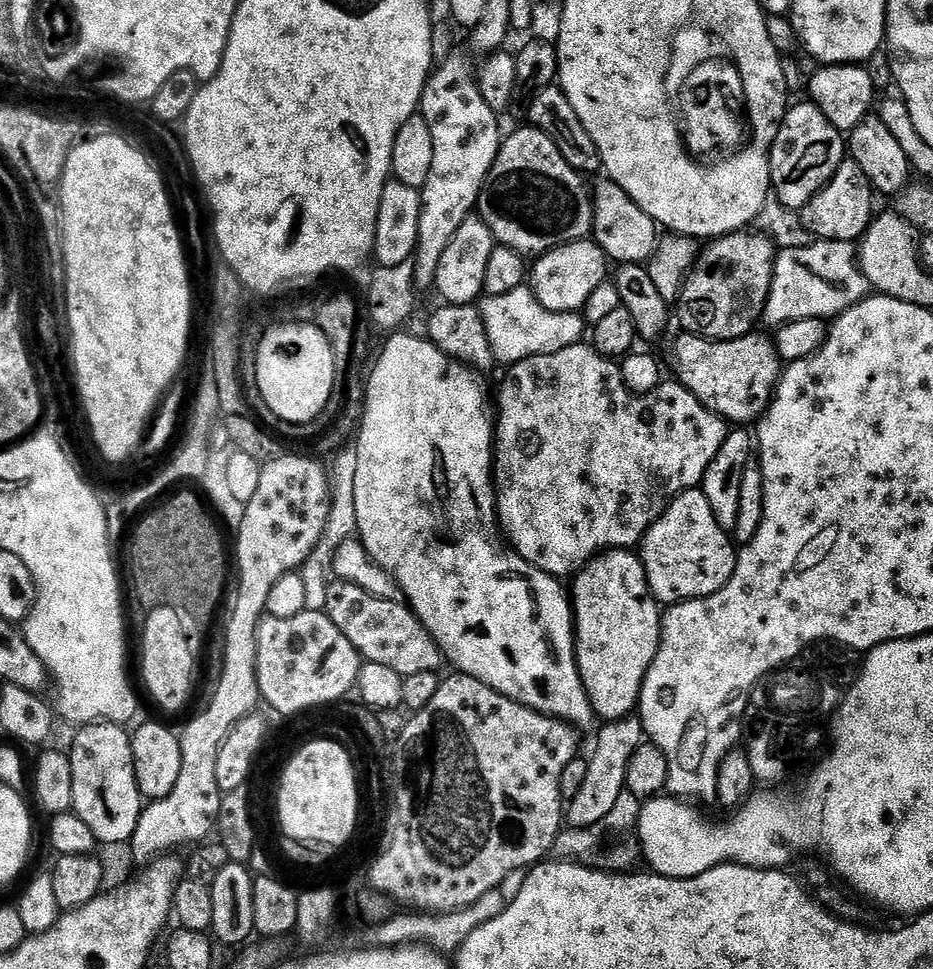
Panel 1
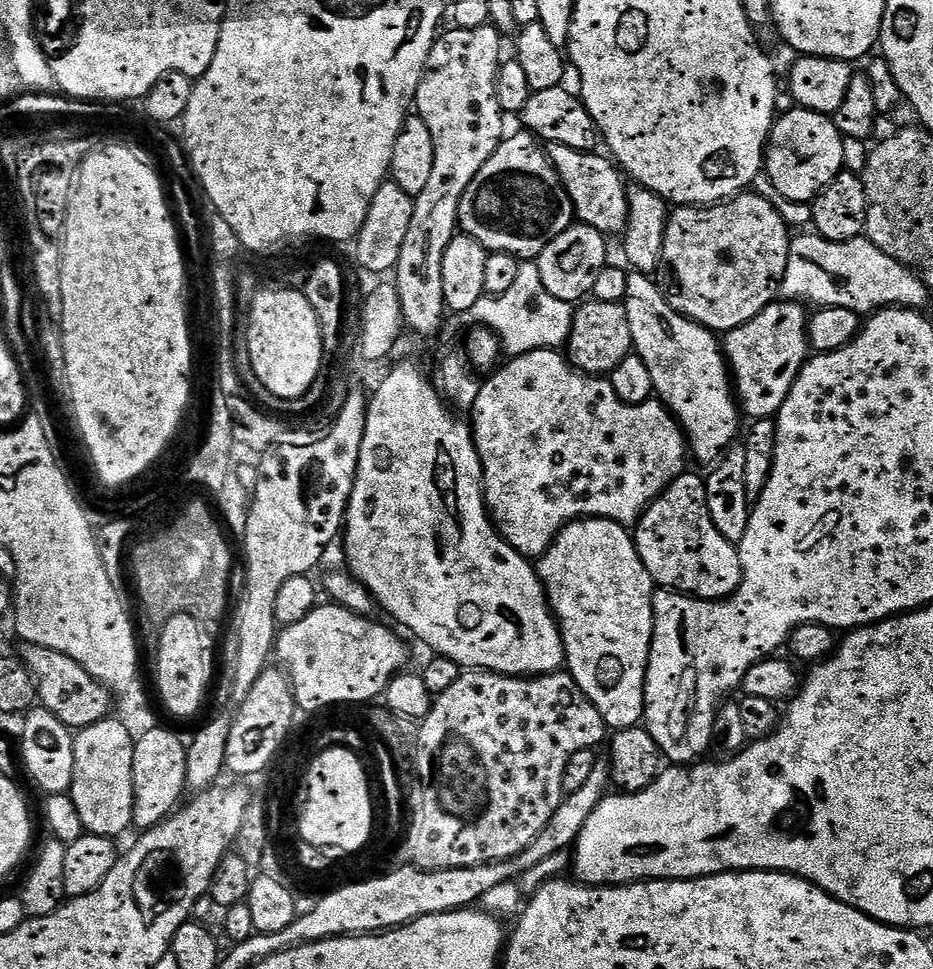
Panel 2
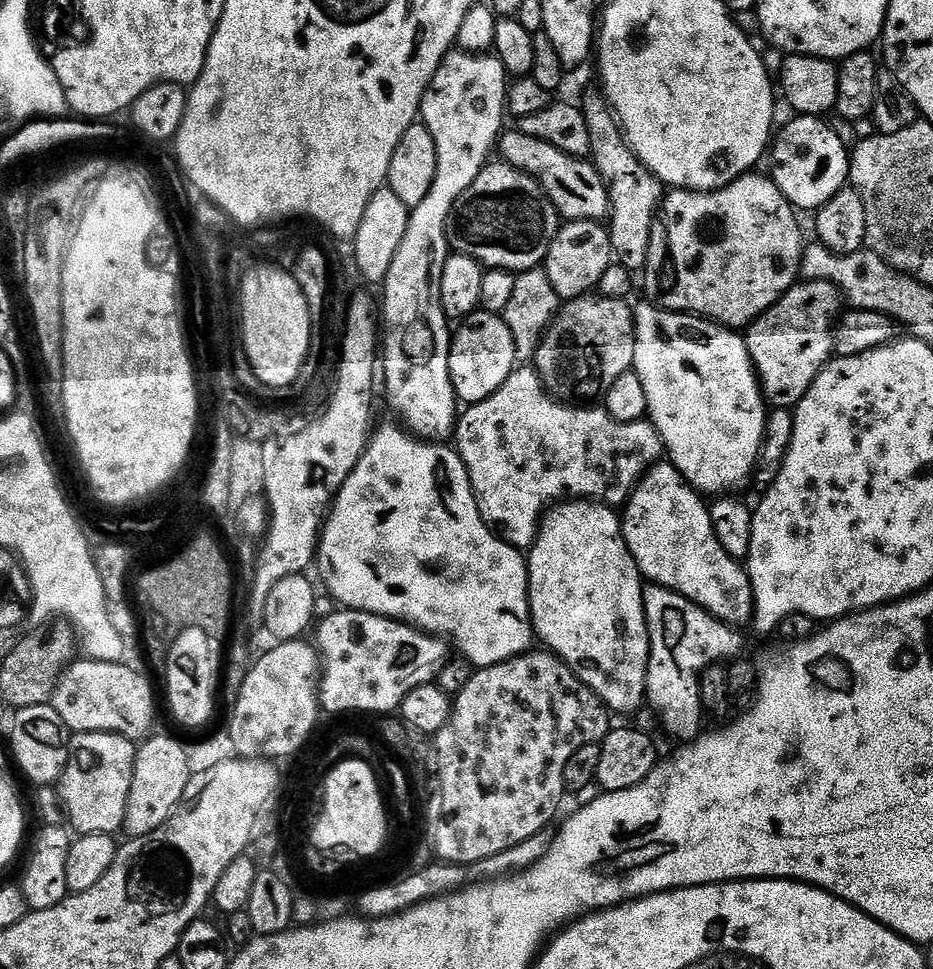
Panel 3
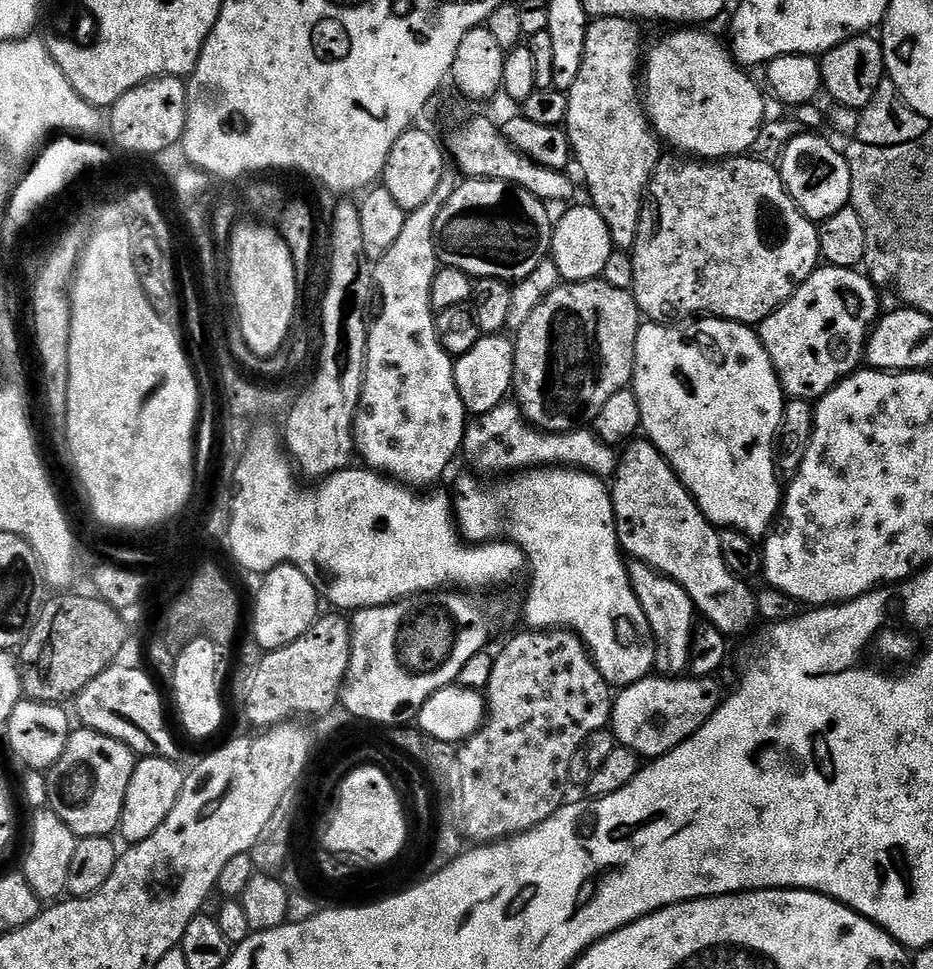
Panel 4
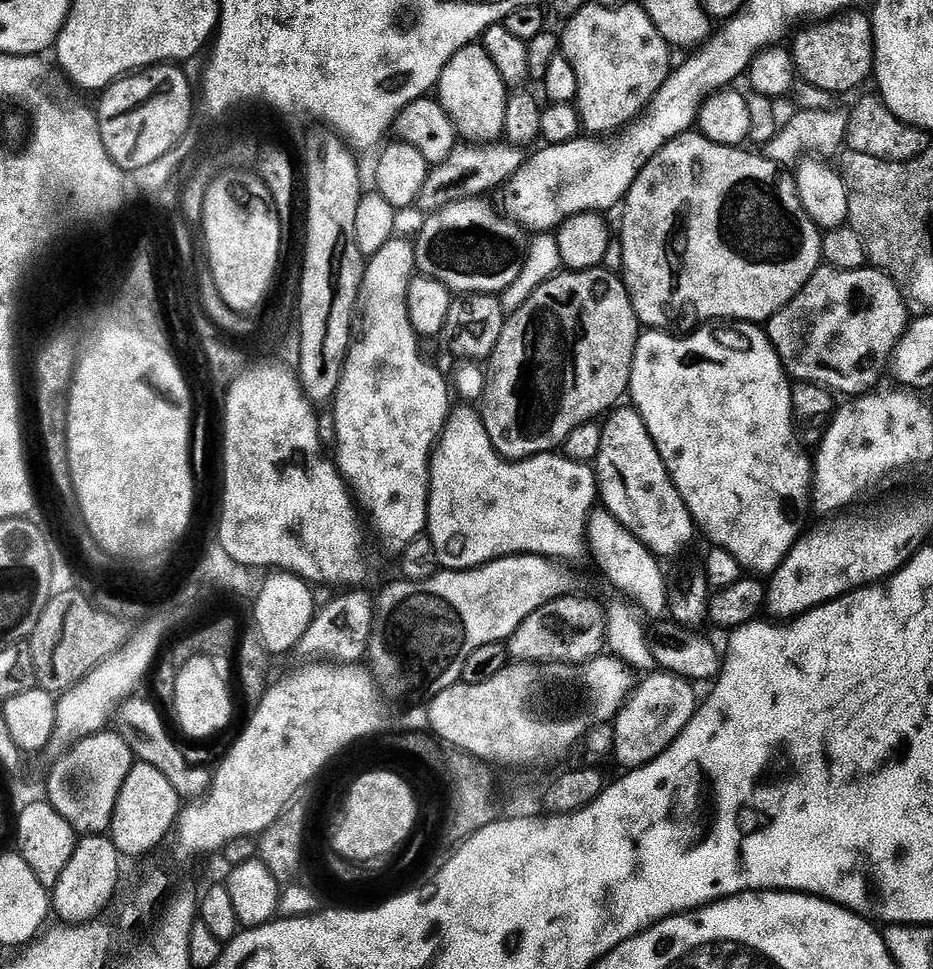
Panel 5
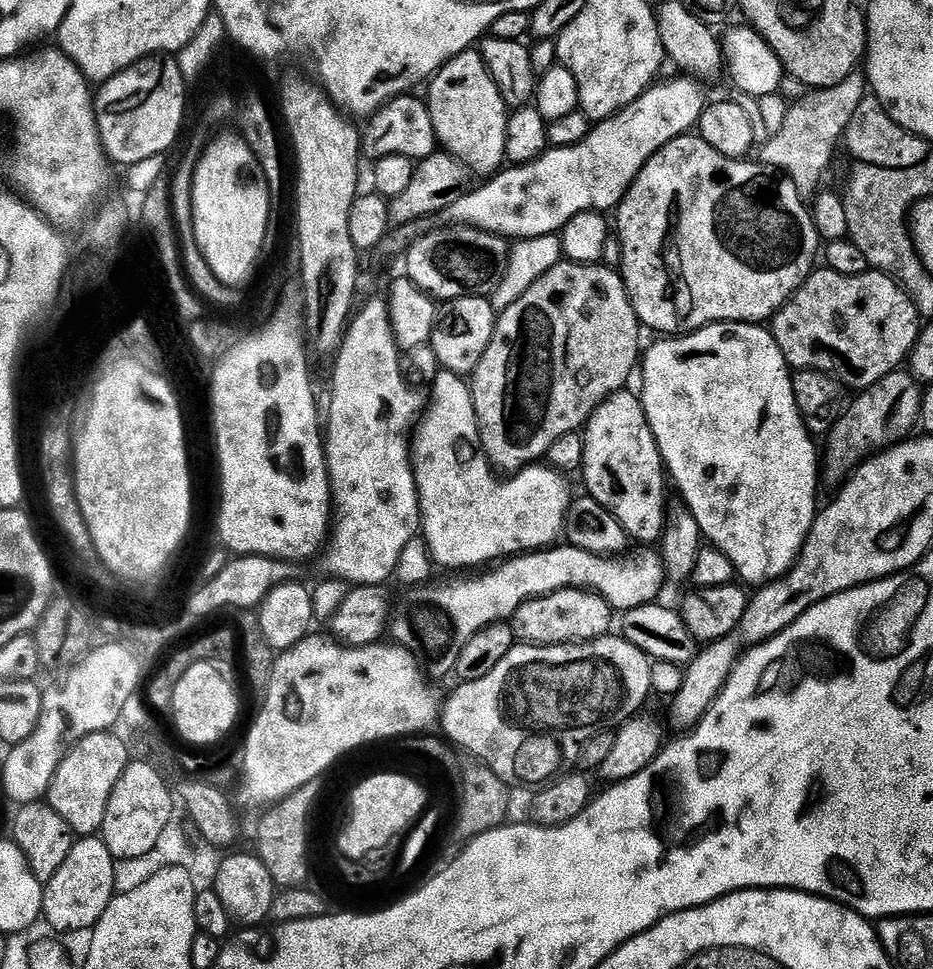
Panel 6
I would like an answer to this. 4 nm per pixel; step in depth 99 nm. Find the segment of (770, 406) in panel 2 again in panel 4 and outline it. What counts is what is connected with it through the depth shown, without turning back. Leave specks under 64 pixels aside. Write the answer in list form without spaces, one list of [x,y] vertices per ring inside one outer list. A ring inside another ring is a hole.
[[[831,266],[817,267],[816,271],[810,274],[810,278],[806,278],[806,282],[802,282],[797,286],[796,292],[787,300],[786,303],[781,304],[776,311],[771,312],[766,319],[761,320],[758,325],[759,338],[762,346],[765,347],[766,353],[770,356],[770,362],[773,363],[773,368],[777,372],[777,377],[780,380],[780,384],[784,390],[785,397],[793,400],[806,400],[809,402],[815,402],[820,397],[825,396],[827,392],[839,384],[840,381],[845,380],[848,376],[851,376],[853,372],[857,371],[861,367],[862,361],[866,356],[866,345],[868,342],[868,333],[872,331],[876,326],[876,321],[881,315],[882,307],[880,308],[880,296],[877,285],[873,284],[871,279],[863,271],[855,268],[834,268]]]

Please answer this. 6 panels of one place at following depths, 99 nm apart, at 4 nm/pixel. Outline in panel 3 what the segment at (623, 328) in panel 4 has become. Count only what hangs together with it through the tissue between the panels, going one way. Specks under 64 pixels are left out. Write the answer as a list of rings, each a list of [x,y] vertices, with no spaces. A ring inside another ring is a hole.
[[[596,294],[581,296],[578,300],[569,300],[561,307],[548,325],[543,340],[536,348],[534,367],[541,380],[544,381],[545,389],[553,397],[568,398],[572,392],[572,380],[564,373],[564,364],[568,368],[588,368],[588,380],[597,384],[600,390],[606,390],[624,372],[633,371],[634,346],[636,345],[636,318],[631,307],[622,300],[605,300]]]

